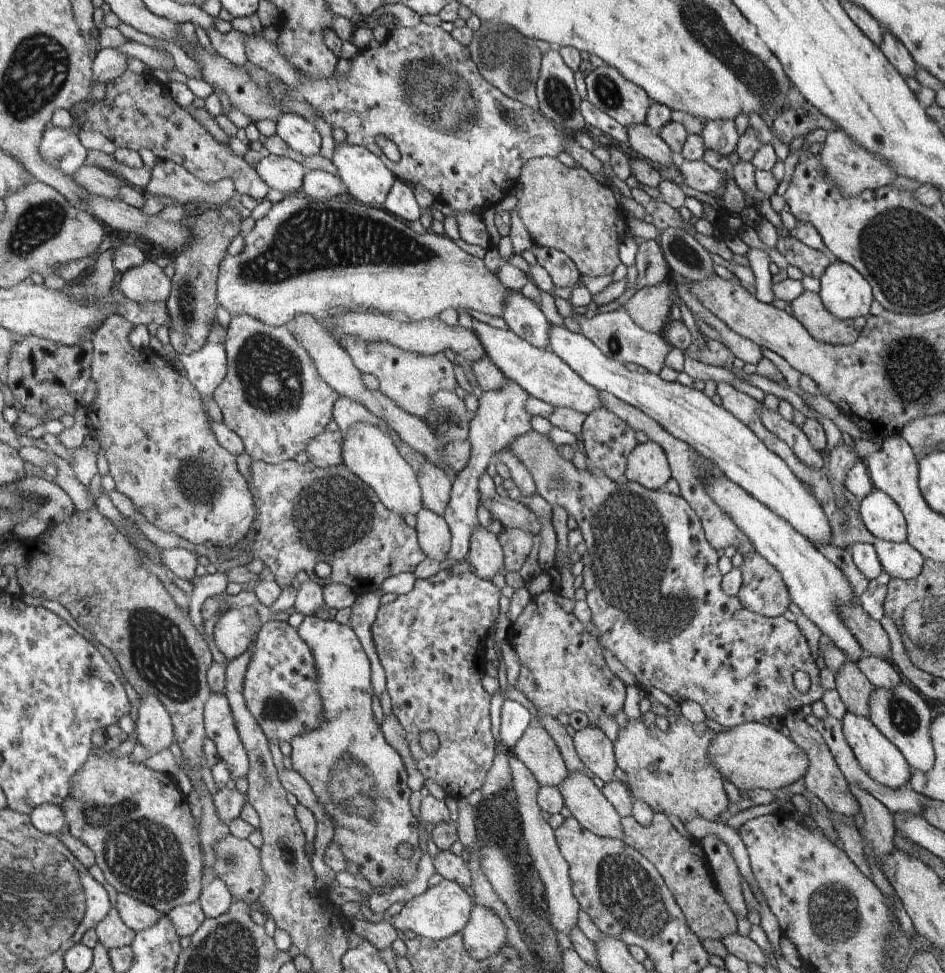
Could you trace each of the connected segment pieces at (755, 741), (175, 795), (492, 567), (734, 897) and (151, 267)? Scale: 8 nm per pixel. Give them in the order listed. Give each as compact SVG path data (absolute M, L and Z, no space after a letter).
M756 721L725 727L725 730L722 730L722 732L714 733L712 742L708 746L708 754L711 763L717 771L744 795L756 789L766 789L767 791L775 792L778 788L790 786L799 778L804 777L809 768L807 754L790 737L784 736L779 730L769 726L768 723Z
M94 745L95 752L69 780L70 796L60 804L65 814L69 833L89 845L96 854L97 865L105 881L122 893L143 903L156 907L158 912L168 914L178 905L198 902L200 896L200 872L202 852L198 842L198 822L192 818L186 796L176 788L176 782L156 770L136 763L128 756L111 755L109 748Z
M479 522L470 537L469 553L467 554L470 564L477 568L479 577L492 578L500 566L504 564L504 550L496 534L490 534L486 525Z
M715 834L705 836L700 845L703 848L706 862L712 870L717 888L727 900L730 908L746 917L747 907L742 896L742 875L733 857L731 848Z
M147 258L140 266L123 272L117 291L139 303L164 303L171 291L171 278L159 264Z

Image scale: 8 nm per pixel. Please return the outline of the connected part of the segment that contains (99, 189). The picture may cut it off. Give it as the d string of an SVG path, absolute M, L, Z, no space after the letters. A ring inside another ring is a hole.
M85 164L74 174L76 184L81 186L90 196L118 199L121 182L124 182L116 174L112 174L105 168L90 167Z

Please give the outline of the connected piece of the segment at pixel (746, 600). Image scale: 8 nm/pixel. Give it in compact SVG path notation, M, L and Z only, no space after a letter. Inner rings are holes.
M752 551L740 565L743 583L738 598L742 605L765 617L779 617L791 602L781 572L759 552Z

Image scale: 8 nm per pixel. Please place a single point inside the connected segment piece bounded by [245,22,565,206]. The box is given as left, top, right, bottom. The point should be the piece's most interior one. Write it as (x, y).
(474, 147)

